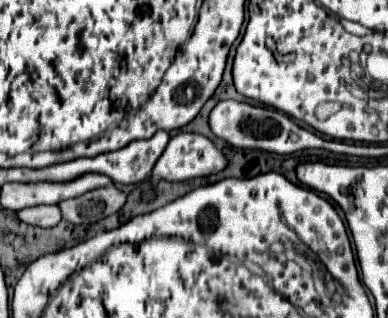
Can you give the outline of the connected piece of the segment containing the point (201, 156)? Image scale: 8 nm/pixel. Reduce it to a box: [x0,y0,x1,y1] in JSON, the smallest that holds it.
[151,134,227,182]

